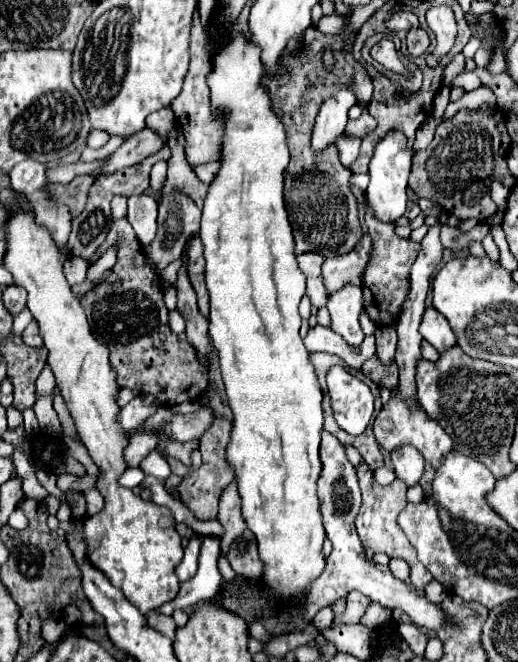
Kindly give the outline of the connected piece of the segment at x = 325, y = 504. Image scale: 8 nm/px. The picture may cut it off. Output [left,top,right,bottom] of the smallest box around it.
[308,430,446,631]

